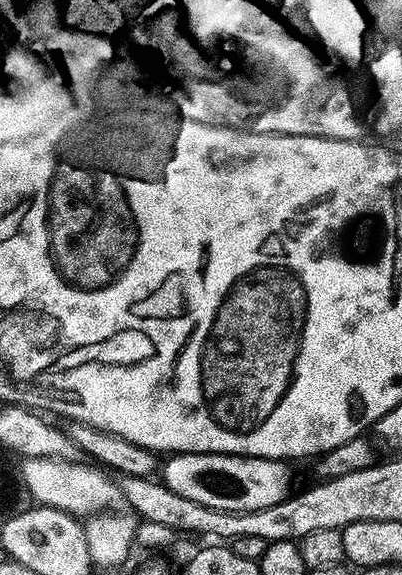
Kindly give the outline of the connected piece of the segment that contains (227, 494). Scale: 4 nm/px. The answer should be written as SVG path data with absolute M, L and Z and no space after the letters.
M180 452L172 455L171 460L162 465L161 480L173 494L189 498L201 506L209 506L222 512L256 512L269 506L277 506L288 498L291 488L291 476L287 473L286 463L268 460L266 456L231 456L228 452Z

